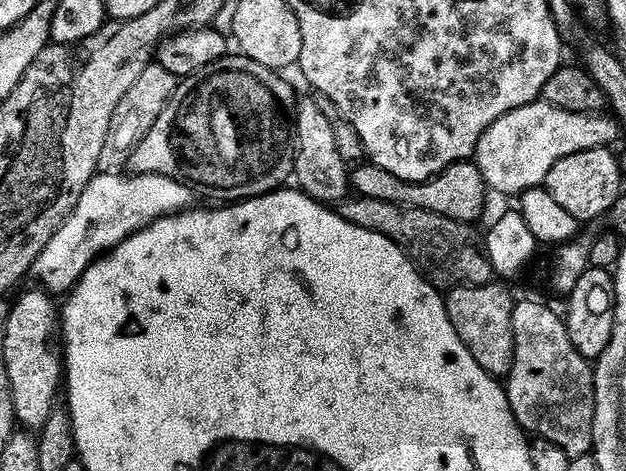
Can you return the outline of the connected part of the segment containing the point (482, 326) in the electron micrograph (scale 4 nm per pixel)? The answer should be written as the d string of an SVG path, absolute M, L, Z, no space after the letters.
M499 281L482 283L481 285L461 285L452 287L446 292L445 302L449 321L453 321L453 329L457 329L457 337L473 353L473 361L485 369L485 373L496 377L506 377L513 365L513 329L511 318L515 303L509 292Z

